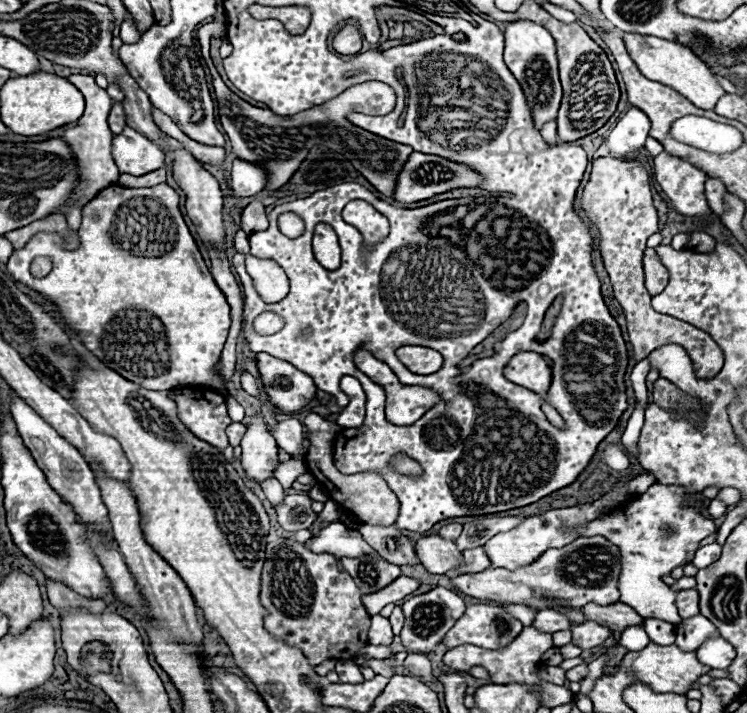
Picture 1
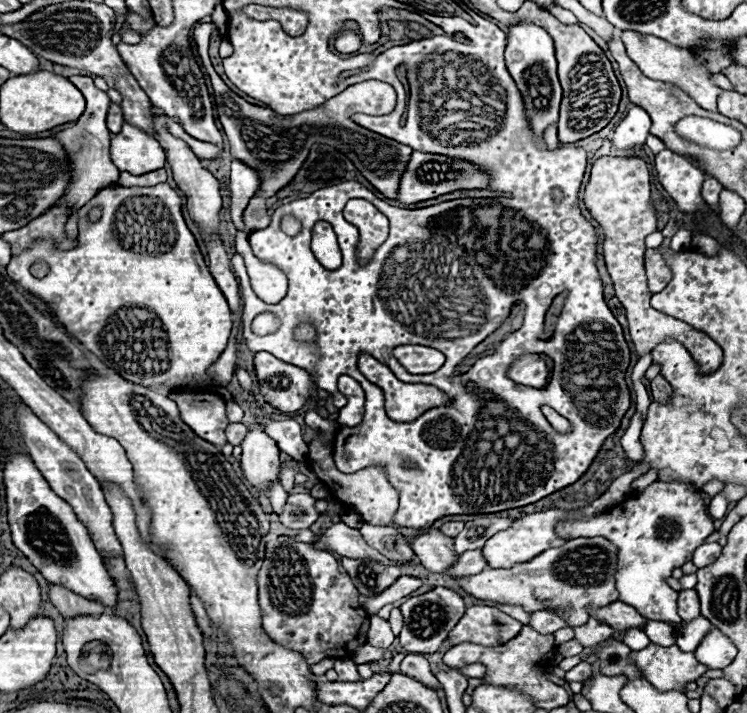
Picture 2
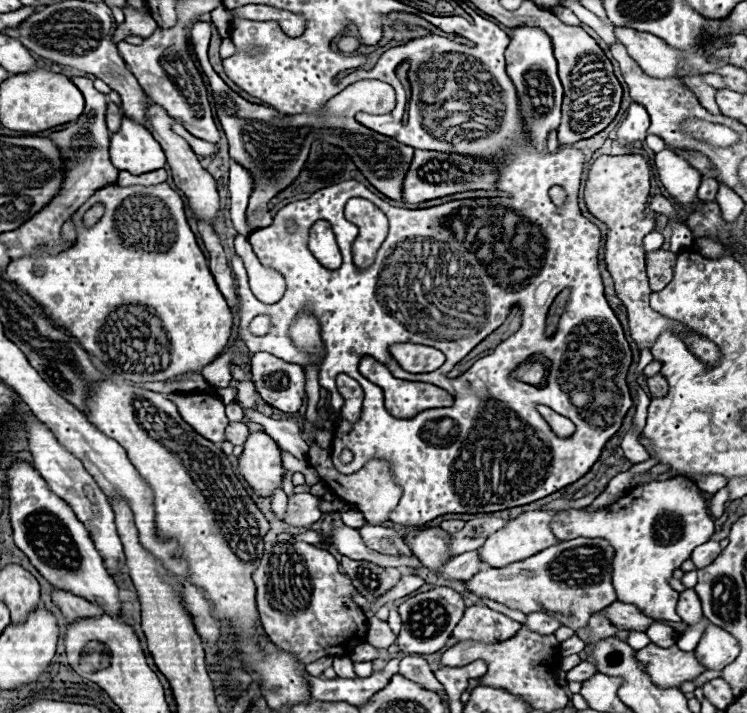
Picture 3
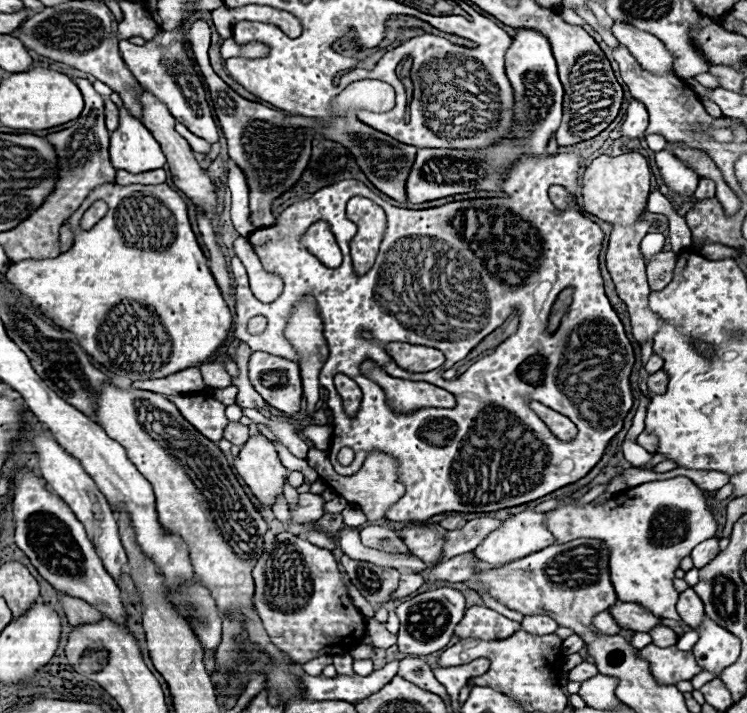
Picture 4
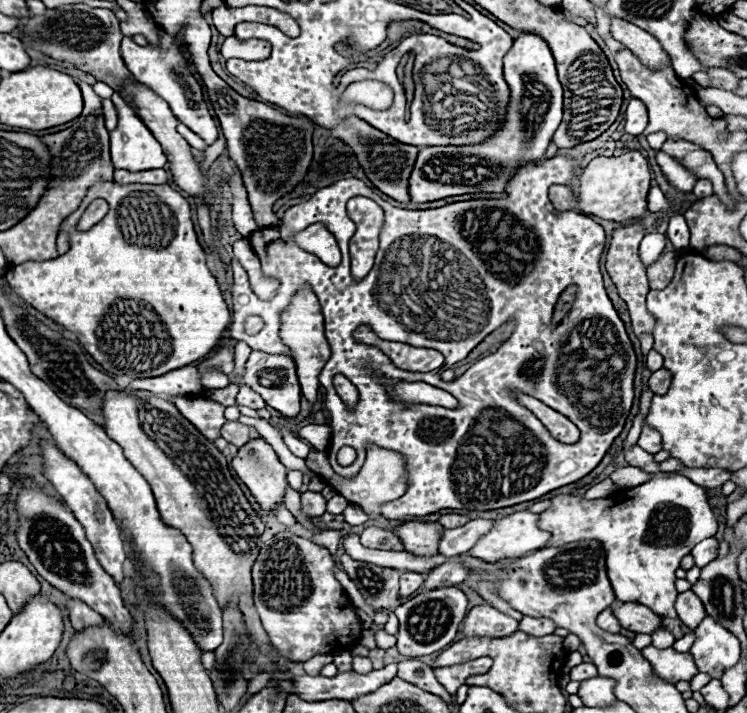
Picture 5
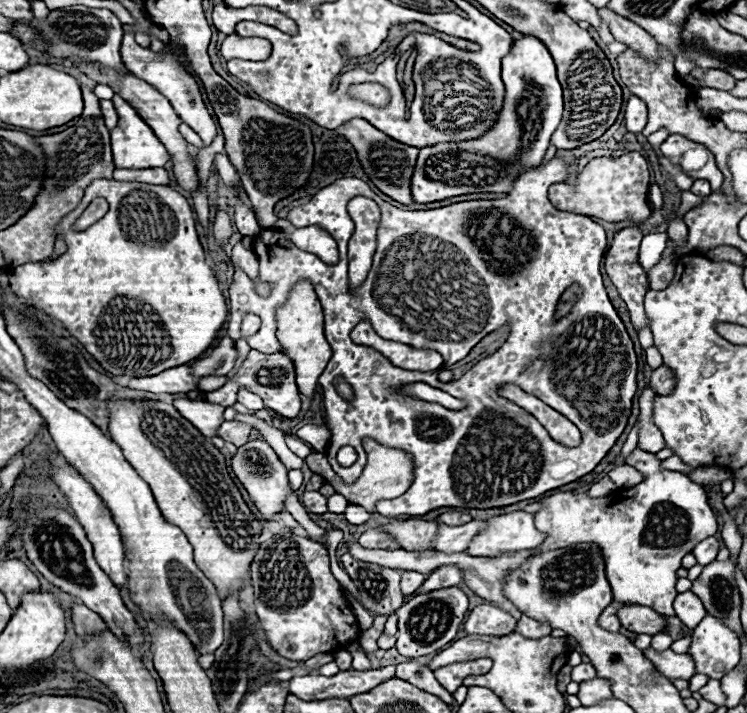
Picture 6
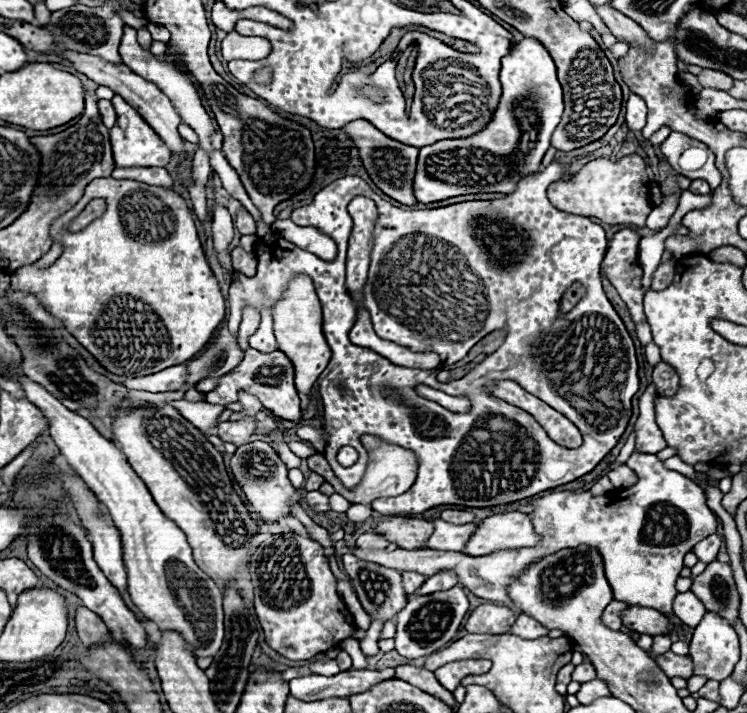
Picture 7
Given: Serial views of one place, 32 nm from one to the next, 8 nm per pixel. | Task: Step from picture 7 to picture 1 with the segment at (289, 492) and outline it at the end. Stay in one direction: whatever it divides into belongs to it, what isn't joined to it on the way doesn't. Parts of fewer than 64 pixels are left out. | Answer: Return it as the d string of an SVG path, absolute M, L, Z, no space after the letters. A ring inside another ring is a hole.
M254 414L242 438L242 466L254 482L274 476L278 466L278 446L268 432L268 422L262 414Z

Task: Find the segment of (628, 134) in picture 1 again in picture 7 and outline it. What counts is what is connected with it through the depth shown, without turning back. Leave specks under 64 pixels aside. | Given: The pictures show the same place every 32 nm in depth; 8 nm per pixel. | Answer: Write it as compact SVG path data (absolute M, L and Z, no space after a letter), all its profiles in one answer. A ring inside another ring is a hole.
M630 94L626 104L626 124L630 130L642 130L646 126L646 104L636 94Z

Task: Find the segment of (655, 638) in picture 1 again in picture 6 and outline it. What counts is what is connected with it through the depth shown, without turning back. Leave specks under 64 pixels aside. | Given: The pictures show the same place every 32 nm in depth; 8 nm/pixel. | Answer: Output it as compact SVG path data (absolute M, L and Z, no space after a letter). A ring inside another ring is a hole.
M658 632L658 634L652 636L652 648L654 648L654 650L660 650L660 652L666 650L666 648L670 648L672 642L674 642L674 640L672 640L672 636L670 636L668 632Z

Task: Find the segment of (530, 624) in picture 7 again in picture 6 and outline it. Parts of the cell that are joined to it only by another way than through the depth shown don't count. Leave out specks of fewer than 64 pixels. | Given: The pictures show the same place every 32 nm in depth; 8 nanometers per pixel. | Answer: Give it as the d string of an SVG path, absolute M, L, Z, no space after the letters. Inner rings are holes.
M522 616L522 618L518 620L514 632L524 634L526 638L542 638L542 636L548 636L548 634L552 632L552 628L550 628L550 624L546 624L546 622L540 622L540 620Z

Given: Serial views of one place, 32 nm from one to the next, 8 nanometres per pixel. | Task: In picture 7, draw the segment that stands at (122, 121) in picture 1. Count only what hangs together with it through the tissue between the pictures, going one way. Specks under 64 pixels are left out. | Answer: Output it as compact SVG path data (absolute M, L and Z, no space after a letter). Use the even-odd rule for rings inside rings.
M98 100L98 108L102 114L102 122L106 124L106 128L112 128L116 124L116 112L110 100Z

